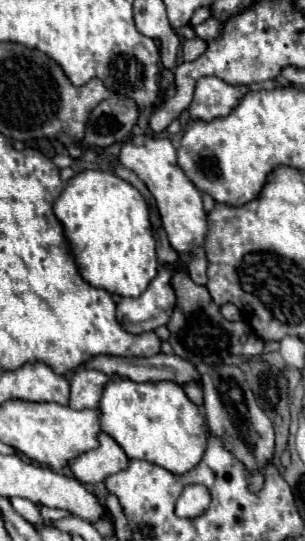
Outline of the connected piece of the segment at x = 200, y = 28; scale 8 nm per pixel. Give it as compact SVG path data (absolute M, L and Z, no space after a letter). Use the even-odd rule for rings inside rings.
M211 17L202 24L193 27L196 35L206 42L217 38L222 30L223 23Z

